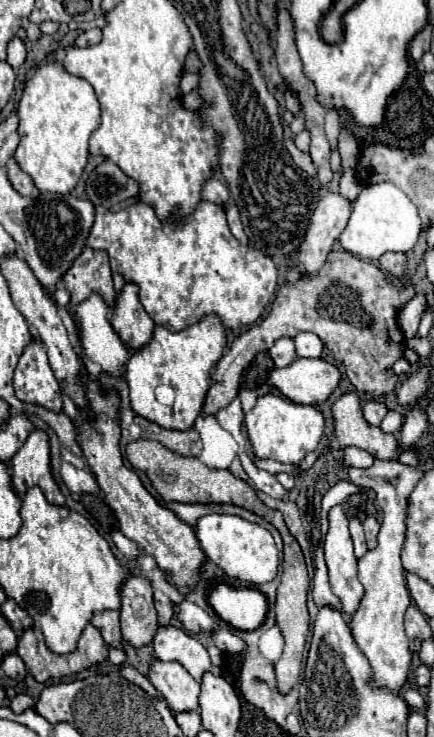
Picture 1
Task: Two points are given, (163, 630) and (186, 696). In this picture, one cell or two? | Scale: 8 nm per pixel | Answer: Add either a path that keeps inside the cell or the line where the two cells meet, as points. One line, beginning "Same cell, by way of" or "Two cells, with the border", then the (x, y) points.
Two cells, with the border (153, 658), (157, 658), (160, 661), (177, 661), (177, 664), (182, 664), (184, 669), (194, 679), (199, 680)

